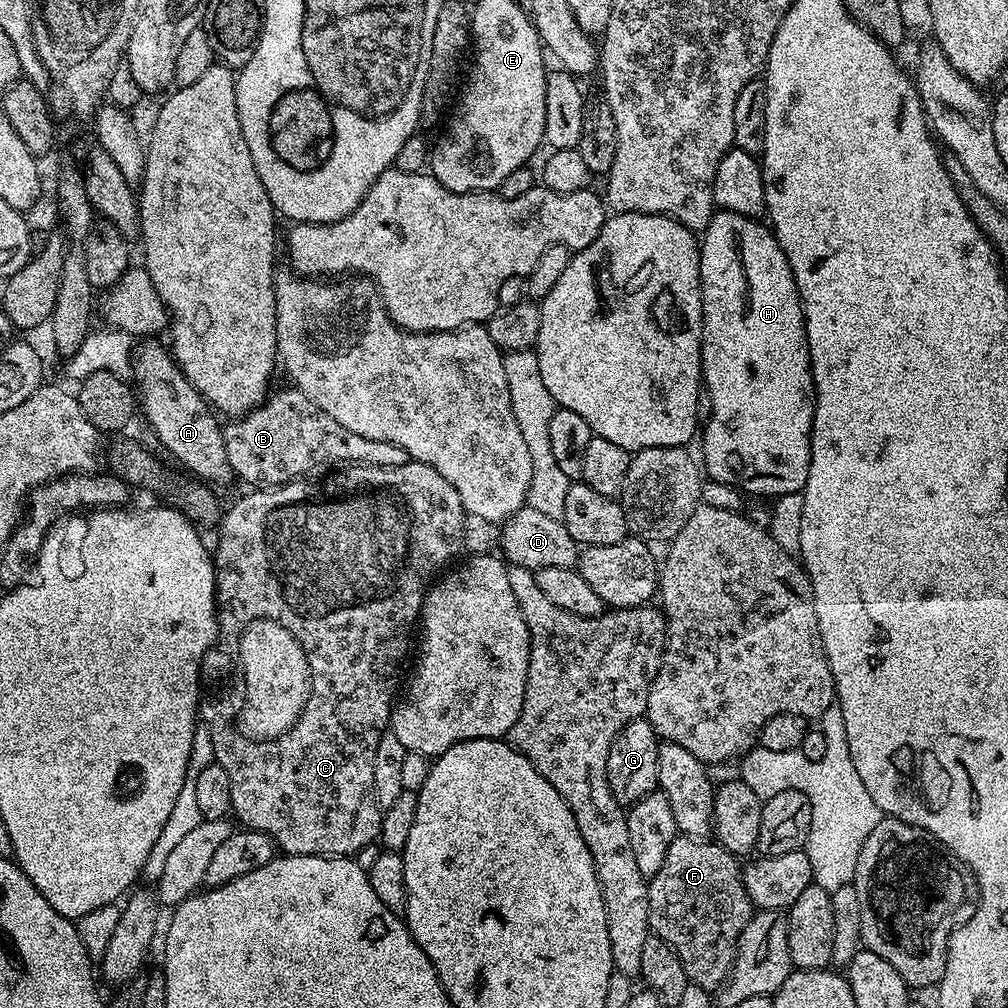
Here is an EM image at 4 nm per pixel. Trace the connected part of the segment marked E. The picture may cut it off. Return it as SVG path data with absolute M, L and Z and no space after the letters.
M500 4L497 8L471 13L474 52L476 48L473 88L464 96L460 116L452 120L452 140L438 141L430 152L430 174L448 192L499 189L506 174L525 167L544 140L545 53L536 25L521 5L520 8L516 4Z

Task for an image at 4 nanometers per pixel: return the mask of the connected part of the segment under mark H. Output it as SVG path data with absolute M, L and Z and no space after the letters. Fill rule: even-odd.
M716 210L712 213L712 218L708 222L707 228L703 229L702 239L699 241L700 246L700 297L702 298L702 314L704 315L704 329L700 335L700 370L702 373L702 384L706 391L710 394L710 402L712 403L712 417L703 425L702 436L704 432L704 460L702 459L702 468L706 473L709 481L716 481L725 486L731 486L739 489L744 494L753 492L756 496L770 496L769 498L777 498L782 495L788 495L791 492L804 491L804 483L808 477L810 470L810 458L812 457L812 419L816 413L816 385L812 382L812 363L810 362L810 350L808 349L808 339L806 338L806 326L804 325L804 305L800 302L800 291L796 285L794 274L788 265L786 254L781 250L779 242L776 241L775 235L767 223L759 224L759 219L751 216L743 216L737 212L725 212Z

